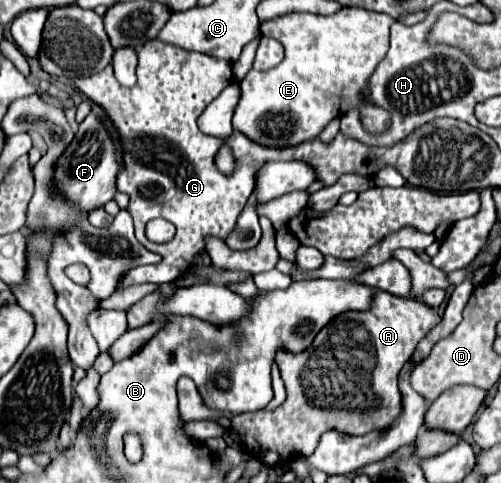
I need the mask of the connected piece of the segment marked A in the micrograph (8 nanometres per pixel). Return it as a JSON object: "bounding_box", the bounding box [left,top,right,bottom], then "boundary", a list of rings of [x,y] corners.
{"bounding_box":[230,291,440,467],"boundary":[[[378,291],[368,311],[338,315],[302,353],[278,349],[276,363],[286,385],[286,401],[274,411],[232,417],[230,429],[242,435],[252,457],[270,467],[288,461],[288,455],[310,455],[320,435],[330,429],[348,435],[388,429],[402,413],[398,373],[420,339],[438,323],[440,315],[422,301]]]}

